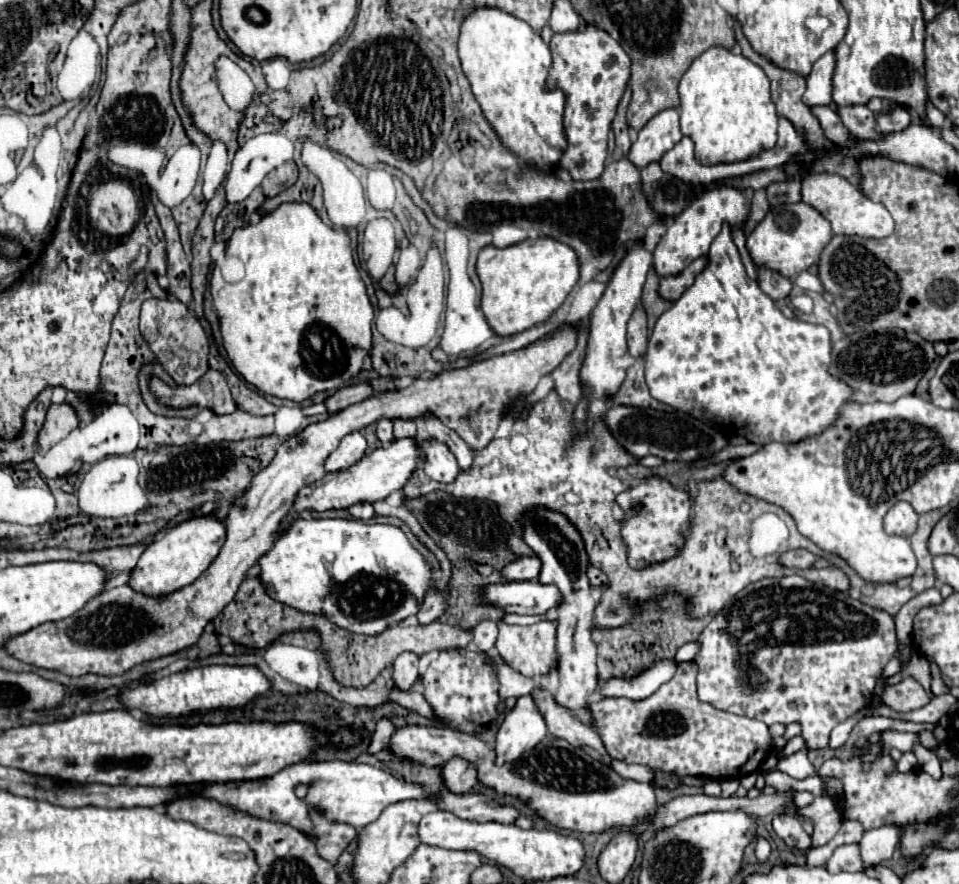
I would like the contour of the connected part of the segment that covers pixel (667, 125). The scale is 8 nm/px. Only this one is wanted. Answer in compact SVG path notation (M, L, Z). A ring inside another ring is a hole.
M663 110L639 130L639 136L631 144L627 158L637 168L643 168L651 162L661 160L661 156L671 150L681 138L683 134L679 130L677 110Z

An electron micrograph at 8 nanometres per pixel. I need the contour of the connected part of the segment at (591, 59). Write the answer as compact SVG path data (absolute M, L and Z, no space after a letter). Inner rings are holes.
M581 22L573 32L553 34L549 48L553 64L545 88L557 88L565 94L563 132L567 150L555 168L567 170L573 180L595 180L603 172L611 122L631 78L631 58L609 32L601 30L593 22Z

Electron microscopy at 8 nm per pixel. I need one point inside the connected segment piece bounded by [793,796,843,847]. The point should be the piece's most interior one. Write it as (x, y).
(826, 816)

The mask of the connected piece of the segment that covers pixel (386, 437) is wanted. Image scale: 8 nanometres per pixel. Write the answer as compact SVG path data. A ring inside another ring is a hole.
M389 418L379 420L379 424L377 424L377 438L381 440L383 446L389 446L393 442L393 422Z

